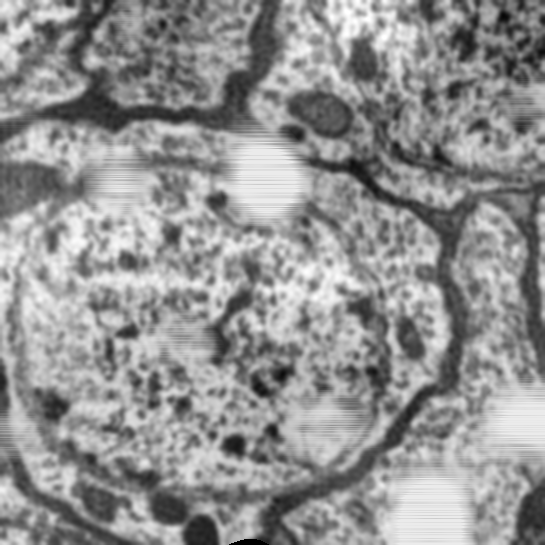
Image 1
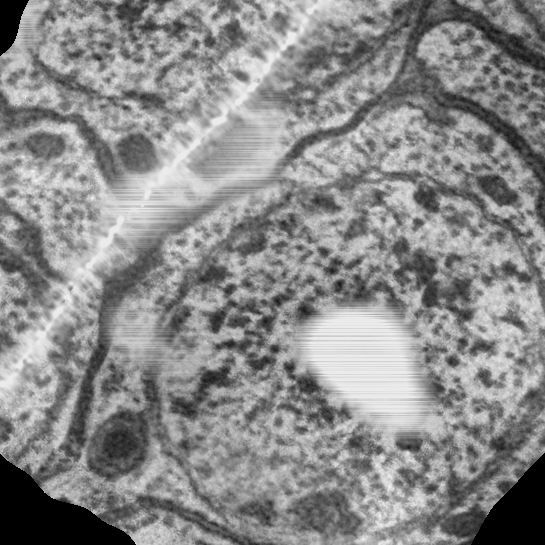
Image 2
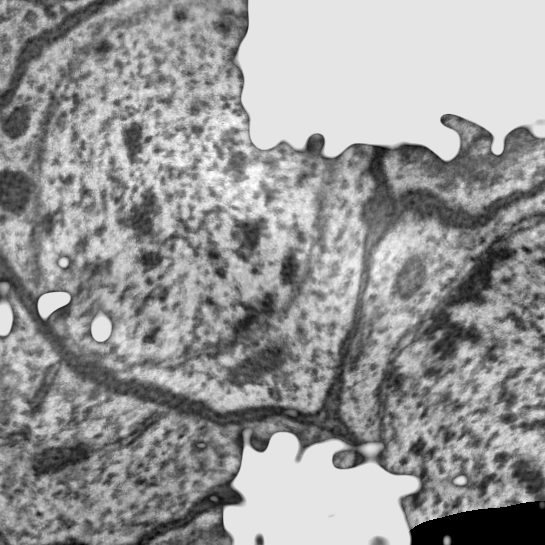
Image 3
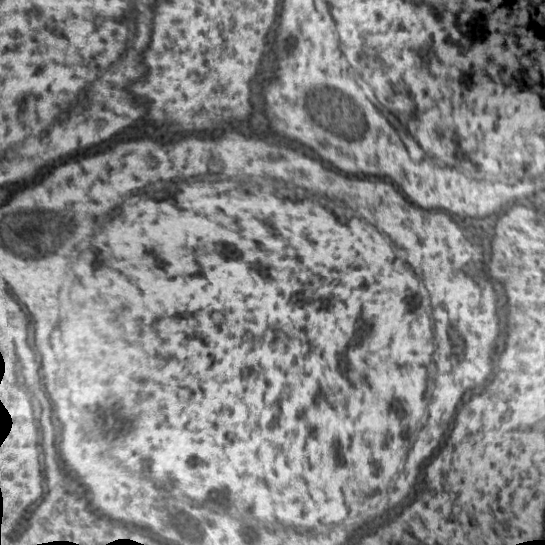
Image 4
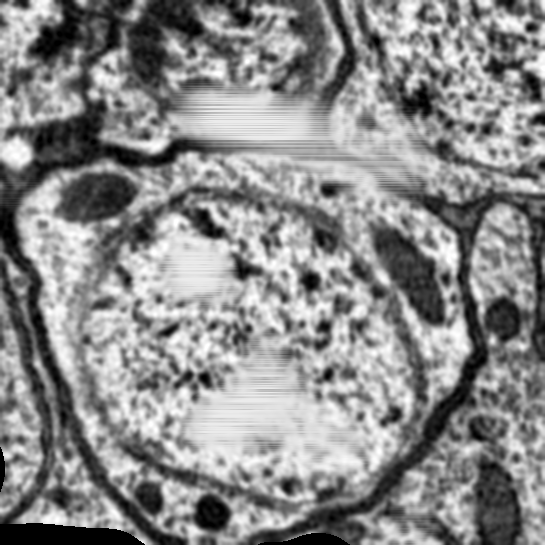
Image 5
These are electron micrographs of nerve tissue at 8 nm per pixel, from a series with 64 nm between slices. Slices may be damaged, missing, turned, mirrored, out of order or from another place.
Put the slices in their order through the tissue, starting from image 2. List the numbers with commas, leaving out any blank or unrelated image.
2, 4, 1, 3, 5

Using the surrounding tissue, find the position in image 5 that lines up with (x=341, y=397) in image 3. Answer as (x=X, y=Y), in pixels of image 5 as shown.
(x=449, y=199)

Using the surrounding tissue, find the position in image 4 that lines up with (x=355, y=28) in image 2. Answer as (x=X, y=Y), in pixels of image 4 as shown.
(x=488, y=148)

